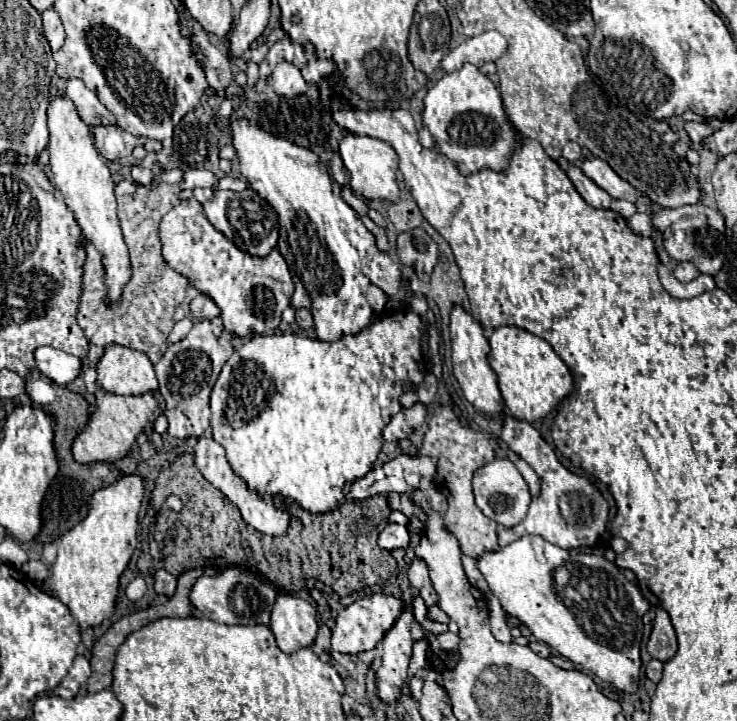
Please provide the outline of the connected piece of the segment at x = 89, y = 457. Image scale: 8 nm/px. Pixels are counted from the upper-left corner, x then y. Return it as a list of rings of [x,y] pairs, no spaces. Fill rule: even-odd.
[[[109,392],[97,394],[97,410],[89,418],[83,432],[73,442],[73,456],[81,464],[93,464],[93,462],[115,462],[117,458],[125,458],[135,444],[135,438],[147,428],[147,424],[153,424],[155,418],[163,412],[159,402],[153,394],[143,396],[117,396]]]

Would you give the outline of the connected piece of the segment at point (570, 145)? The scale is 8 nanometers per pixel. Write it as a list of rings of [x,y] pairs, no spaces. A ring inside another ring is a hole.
[[[567,142],[565,148],[563,148],[563,158],[567,158],[571,164],[579,162],[579,158],[581,158],[581,146],[575,144],[575,142]]]

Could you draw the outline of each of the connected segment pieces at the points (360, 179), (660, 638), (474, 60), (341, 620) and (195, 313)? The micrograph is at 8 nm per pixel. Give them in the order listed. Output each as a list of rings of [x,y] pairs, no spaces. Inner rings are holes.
[[[349,134],[343,138],[339,154],[349,172],[349,186],[357,196],[367,200],[387,200],[399,202],[399,186],[397,186],[397,152],[383,140]]]
[[[663,608],[655,610],[657,616],[653,621],[653,632],[647,643],[647,650],[653,658],[667,662],[677,652],[677,637],[669,614]]]
[[[495,30],[483,32],[479,36],[467,38],[455,50],[451,50],[441,60],[441,70],[455,72],[465,62],[471,62],[475,66],[483,66],[485,62],[495,62],[505,50],[507,50],[507,40],[499,32],[495,32]]]
[[[371,592],[363,596],[361,600],[349,604],[343,612],[339,612],[335,620],[333,636],[331,636],[331,648],[341,654],[359,654],[363,650],[373,650],[383,640],[387,630],[391,630],[395,620],[401,616],[403,608],[405,608],[405,602],[391,594]]]
[[[199,294],[197,298],[193,298],[189,310],[191,310],[191,316],[193,316],[195,320],[219,316],[219,308],[217,308],[215,302],[213,302],[209,296],[205,296],[205,294]]]

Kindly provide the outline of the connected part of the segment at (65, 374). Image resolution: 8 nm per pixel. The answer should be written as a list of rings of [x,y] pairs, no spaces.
[[[41,346],[35,352],[35,360],[41,374],[59,386],[73,382],[81,372],[81,360],[77,356],[51,346]]]

